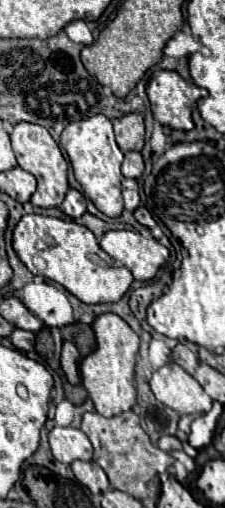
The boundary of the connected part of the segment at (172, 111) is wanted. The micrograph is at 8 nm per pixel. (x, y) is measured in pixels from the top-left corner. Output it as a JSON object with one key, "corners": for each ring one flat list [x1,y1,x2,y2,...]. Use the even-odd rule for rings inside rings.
{"corners":[[158,70,152,74,148,86,146,86,146,94,150,98,150,108,154,114,154,120,160,122,162,126,168,126,172,130,192,130,194,122,192,122,192,106,200,100,206,98,208,92,200,86,196,86,194,82,186,82,178,72,174,70]]}

